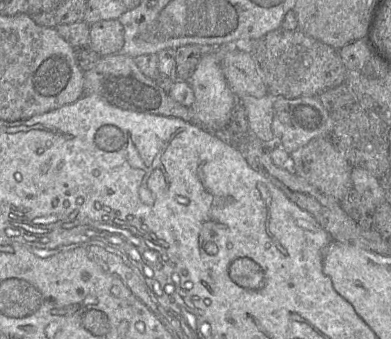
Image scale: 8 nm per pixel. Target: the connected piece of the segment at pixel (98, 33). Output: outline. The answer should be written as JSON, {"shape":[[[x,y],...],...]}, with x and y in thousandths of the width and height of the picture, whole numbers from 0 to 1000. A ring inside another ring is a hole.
{"shape":[[[302,56],[261,59],[230,74],[228,139],[256,165],[309,153],[317,83]]]}

